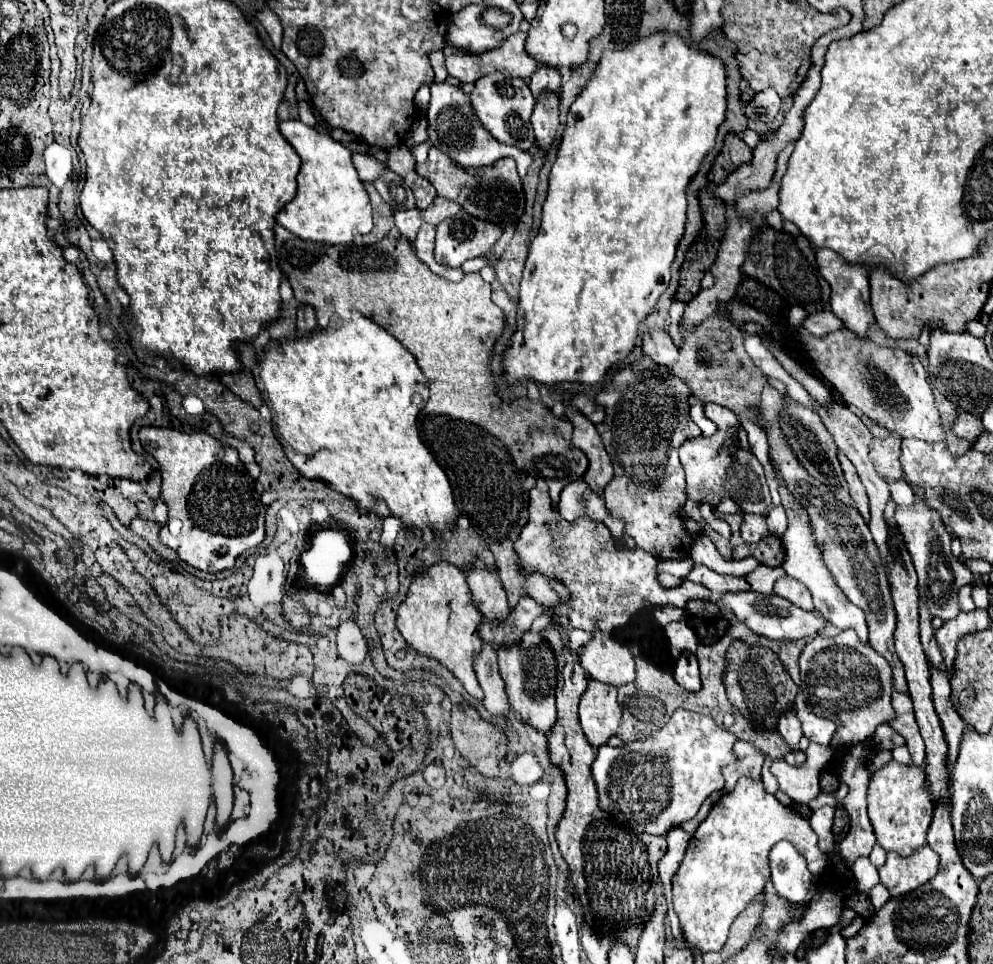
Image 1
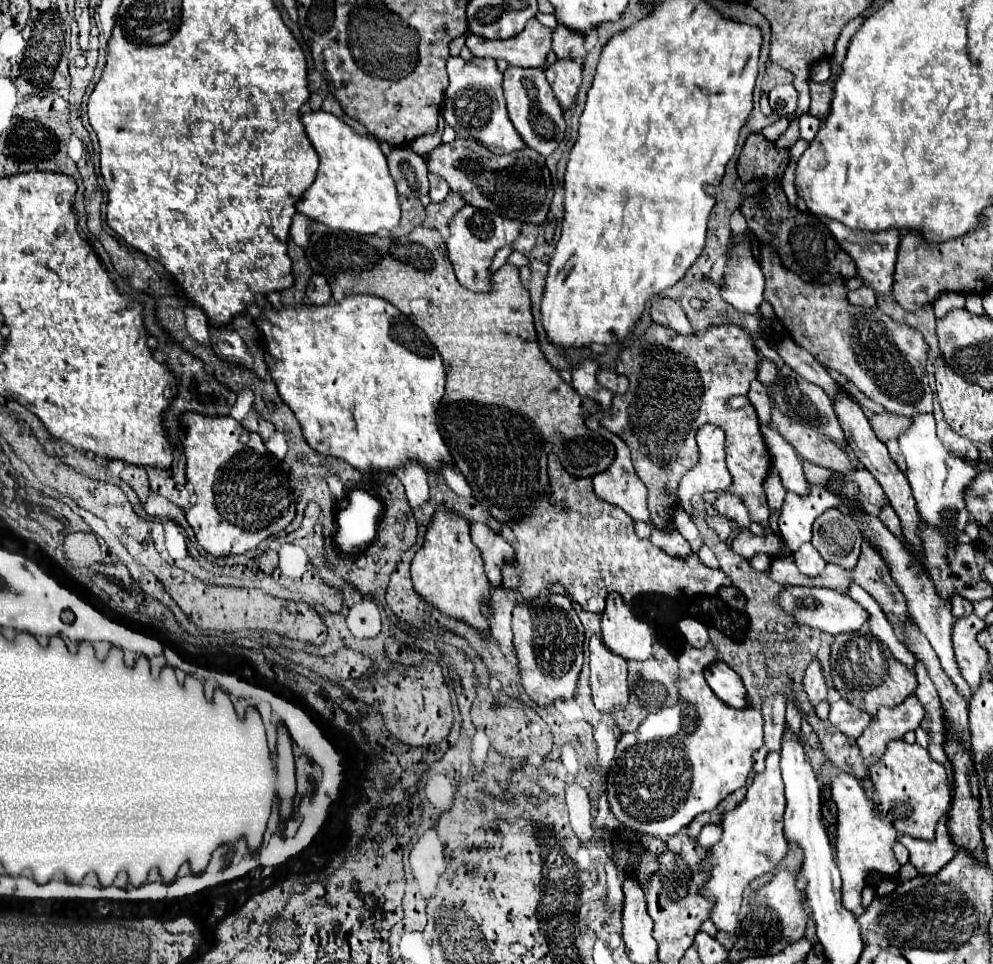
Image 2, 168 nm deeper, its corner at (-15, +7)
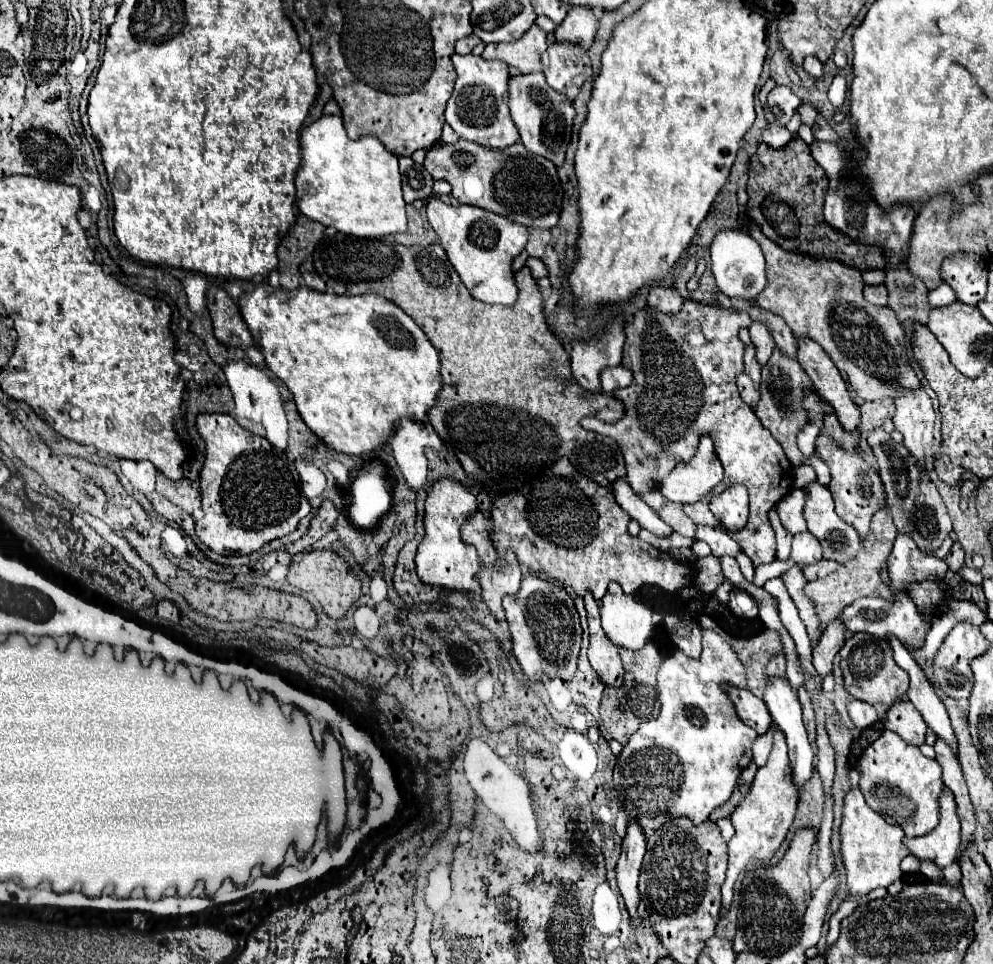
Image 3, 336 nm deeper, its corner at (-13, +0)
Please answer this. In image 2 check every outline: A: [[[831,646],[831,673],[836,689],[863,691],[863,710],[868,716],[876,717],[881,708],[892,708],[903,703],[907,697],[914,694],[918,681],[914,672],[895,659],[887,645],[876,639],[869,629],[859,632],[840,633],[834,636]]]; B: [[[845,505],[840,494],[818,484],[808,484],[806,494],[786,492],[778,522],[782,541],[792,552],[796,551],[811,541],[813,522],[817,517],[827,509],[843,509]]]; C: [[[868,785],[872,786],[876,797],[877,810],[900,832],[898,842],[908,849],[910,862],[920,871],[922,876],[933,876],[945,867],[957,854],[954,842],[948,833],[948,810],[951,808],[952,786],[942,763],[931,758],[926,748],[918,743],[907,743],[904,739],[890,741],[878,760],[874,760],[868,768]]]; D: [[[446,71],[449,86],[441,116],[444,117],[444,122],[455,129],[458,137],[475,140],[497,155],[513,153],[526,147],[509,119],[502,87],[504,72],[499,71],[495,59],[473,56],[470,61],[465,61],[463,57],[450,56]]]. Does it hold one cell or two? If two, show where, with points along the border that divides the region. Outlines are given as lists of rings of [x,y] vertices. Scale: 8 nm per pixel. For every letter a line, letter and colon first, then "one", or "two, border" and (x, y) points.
A: one
B: one
C: two, border (947, 812), (938, 820), (934, 836), (930, 839), (920, 839), (905, 833), (900, 834)
D: one

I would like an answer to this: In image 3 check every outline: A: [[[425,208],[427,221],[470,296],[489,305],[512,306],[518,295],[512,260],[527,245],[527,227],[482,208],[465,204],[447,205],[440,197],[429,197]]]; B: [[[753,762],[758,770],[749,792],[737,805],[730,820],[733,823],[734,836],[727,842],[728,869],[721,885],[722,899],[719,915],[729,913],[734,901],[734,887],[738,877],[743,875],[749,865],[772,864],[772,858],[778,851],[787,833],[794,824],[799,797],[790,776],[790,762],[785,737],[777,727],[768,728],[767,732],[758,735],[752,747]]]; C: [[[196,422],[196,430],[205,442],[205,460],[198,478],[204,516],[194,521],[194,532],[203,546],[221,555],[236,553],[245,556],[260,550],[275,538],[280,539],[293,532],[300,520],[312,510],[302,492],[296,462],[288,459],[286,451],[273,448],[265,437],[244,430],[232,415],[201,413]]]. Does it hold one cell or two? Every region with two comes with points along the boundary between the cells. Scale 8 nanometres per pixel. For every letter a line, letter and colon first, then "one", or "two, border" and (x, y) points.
A: one
B: two, border (774, 727), (771, 749), (766, 761), (758, 769)
C: one

